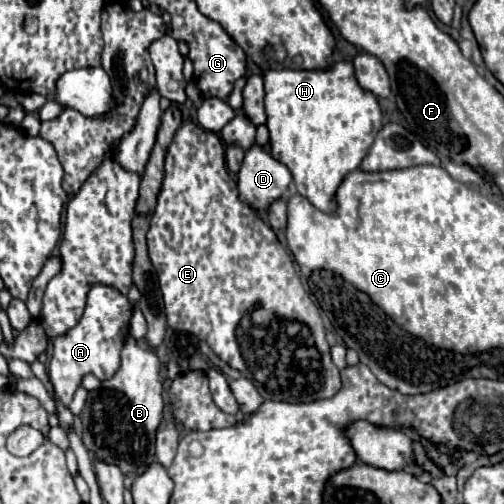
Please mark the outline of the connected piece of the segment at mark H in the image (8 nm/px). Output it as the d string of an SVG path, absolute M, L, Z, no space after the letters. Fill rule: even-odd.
M348 60L332 62L332 66L326 70L270 70L264 74L264 88L268 114L266 126L270 130L272 156L288 166L298 194L308 198L322 212L332 212L332 198L336 194L336 188L348 172L360 166L362 158L368 152L368 146L374 142L376 134L382 128L382 110L378 98L358 84L352 62Z

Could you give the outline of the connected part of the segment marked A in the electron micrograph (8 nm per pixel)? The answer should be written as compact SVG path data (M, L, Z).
M94 284L88 292L86 308L80 322L68 330L64 336L52 340L52 358L48 364L48 376L54 384L54 392L68 406L80 380L86 374L94 374L98 380L108 380L120 368L120 350L128 336L132 302L112 286Z

